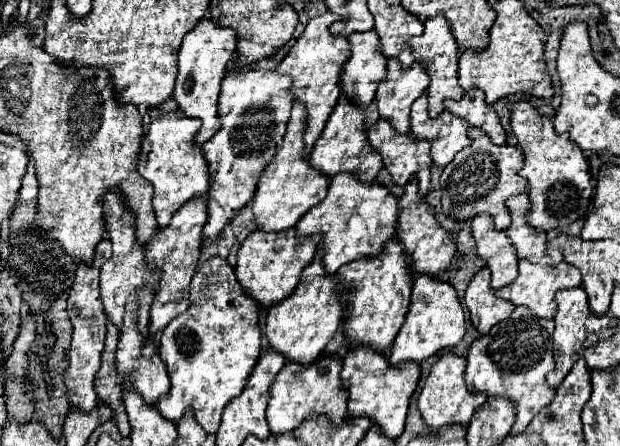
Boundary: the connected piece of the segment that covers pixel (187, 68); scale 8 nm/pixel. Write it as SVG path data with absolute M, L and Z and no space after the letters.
M203 18L183 38L183 44L179 50L179 64L177 64L179 72L177 72L177 80L175 80L173 100L177 102L179 112L201 120L201 128L195 136L195 146L201 146L219 128L217 100L219 100L219 92L221 92L221 80L225 76L225 66L227 66L229 58L233 56L233 52L235 52L235 32L231 28L217 26L207 18Z

